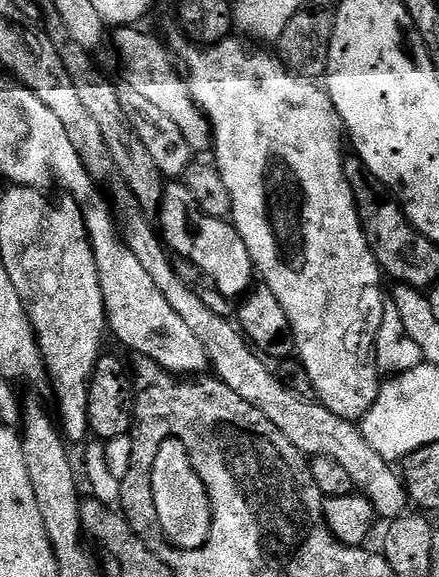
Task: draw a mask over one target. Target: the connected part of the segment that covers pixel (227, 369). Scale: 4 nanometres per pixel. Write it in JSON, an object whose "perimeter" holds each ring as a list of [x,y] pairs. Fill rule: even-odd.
{"perimeter":[[[137,214],[127,221],[126,227],[124,223],[125,242],[130,251],[136,253],[136,261],[140,261],[152,281],[156,281],[156,289],[160,289],[160,293],[168,297],[172,309],[180,313],[184,325],[188,325],[188,329],[192,329],[192,333],[200,337],[217,378],[228,385],[232,393],[240,393],[240,397],[244,397],[248,405],[256,405],[256,409],[260,409],[260,413],[264,413],[264,417],[268,417],[268,421],[272,421],[272,425],[276,425],[276,429],[280,429],[280,433],[284,433],[284,437],[288,437],[288,441],[292,441],[292,445],[296,445],[296,449],[303,455],[332,457],[332,461],[340,461],[340,465],[344,465],[344,470],[352,477],[355,488],[374,506],[374,512],[381,520],[384,518],[385,521],[393,521],[405,514],[410,502],[404,481],[397,470],[392,469],[393,464],[381,457],[376,449],[372,449],[372,445],[368,445],[359,424],[344,417],[336,417],[336,413],[332,413],[321,403],[301,399],[299,395],[289,391],[278,380],[271,364],[256,353],[241,330],[231,320],[212,313],[212,309],[208,309],[208,305],[204,305],[204,301],[196,297],[194,290],[184,281],[180,281],[171,252],[160,238],[155,224],[153,227],[146,220],[149,218],[145,214]]]}

